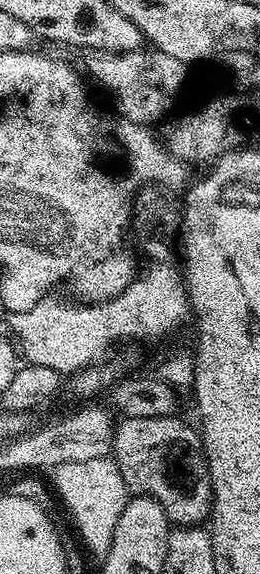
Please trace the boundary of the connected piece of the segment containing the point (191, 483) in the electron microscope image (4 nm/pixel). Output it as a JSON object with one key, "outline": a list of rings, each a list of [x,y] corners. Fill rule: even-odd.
{"outline":[[[178,416],[122,418],[114,428],[112,457],[120,468],[120,476],[124,476],[127,491],[156,500],[175,527],[201,527],[214,509],[214,489],[199,431],[180,419]]]}

